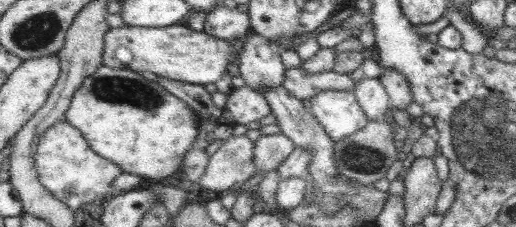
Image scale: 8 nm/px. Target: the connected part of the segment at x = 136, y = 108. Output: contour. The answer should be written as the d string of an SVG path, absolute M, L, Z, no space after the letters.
M100 65L74 91L65 121L80 131L96 154L120 166L122 172L160 181L180 171L199 122L192 108L152 80L128 69Z

